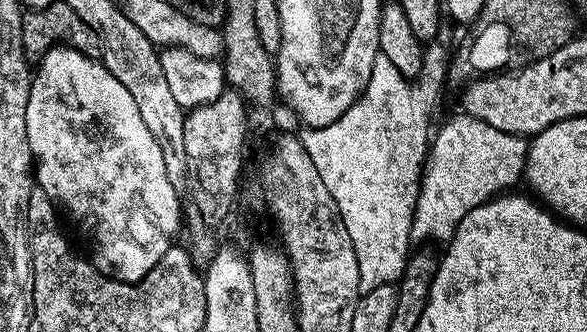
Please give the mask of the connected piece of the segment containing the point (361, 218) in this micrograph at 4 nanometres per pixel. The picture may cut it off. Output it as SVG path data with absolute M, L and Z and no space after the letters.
M431 44L424 49L423 70L414 80L403 76L392 61L379 53L373 60L373 72L367 86L354 104L333 124L307 128L301 134L305 152L309 152L309 160L313 160L313 168L317 168L317 176L321 176L325 188L329 188L329 196L333 196L333 204L337 204L345 232L349 232L349 240L353 240L359 288L363 292L398 283L407 267L413 246L411 225L427 161L429 139L433 134L431 113L439 102L443 81L446 83L449 78L447 50L439 45Z

